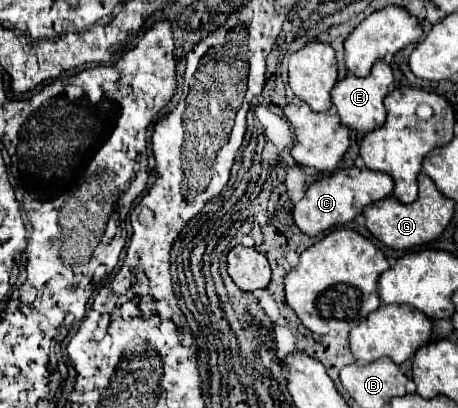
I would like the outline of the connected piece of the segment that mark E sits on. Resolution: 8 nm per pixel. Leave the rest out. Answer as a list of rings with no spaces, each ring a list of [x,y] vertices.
[[[375,61],[373,69],[367,77],[355,77],[349,73],[345,79],[337,81],[331,91],[331,99],[339,111],[341,123],[347,125],[349,129],[357,129],[357,131],[365,131],[365,133],[381,127],[385,123],[385,115],[387,115],[383,99],[389,93],[391,83],[393,83],[393,71],[385,61]]]

